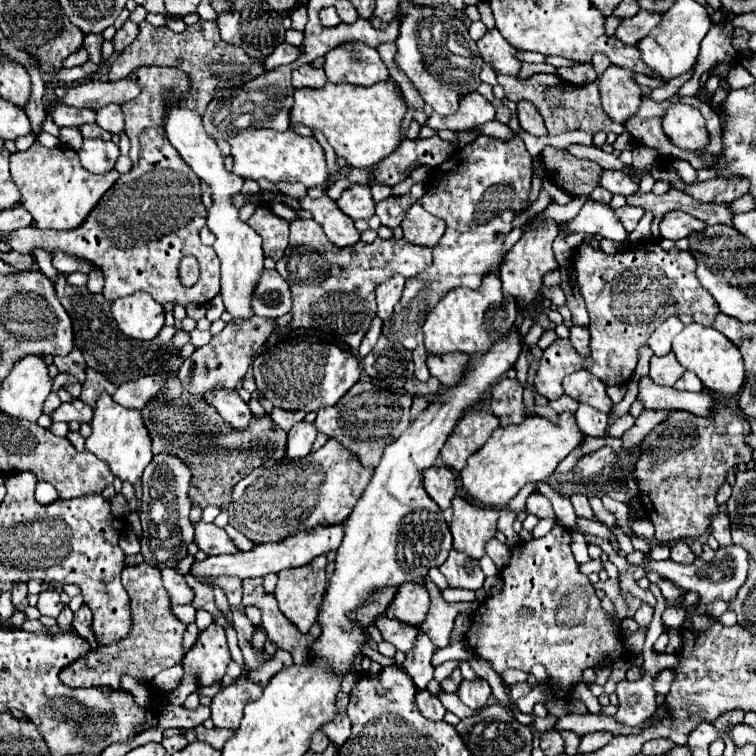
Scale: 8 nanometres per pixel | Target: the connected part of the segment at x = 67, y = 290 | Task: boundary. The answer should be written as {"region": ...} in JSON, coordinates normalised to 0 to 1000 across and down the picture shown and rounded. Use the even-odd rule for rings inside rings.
{"region":[[[75,361],[73,372],[75,396],[97,422],[97,440],[99,440],[99,459],[107,462],[112,470],[112,478],[120,488],[139,496],[152,509],[205,496],[205,493],[226,493],[234,496],[237,485],[242,483],[239,459],[229,459],[226,454],[210,454],[210,451],[179,451],[157,438],[152,430],[152,422],[147,417],[147,401],[136,393],[136,388],[120,388],[115,380],[97,380],[89,374],[86,361]]]}

